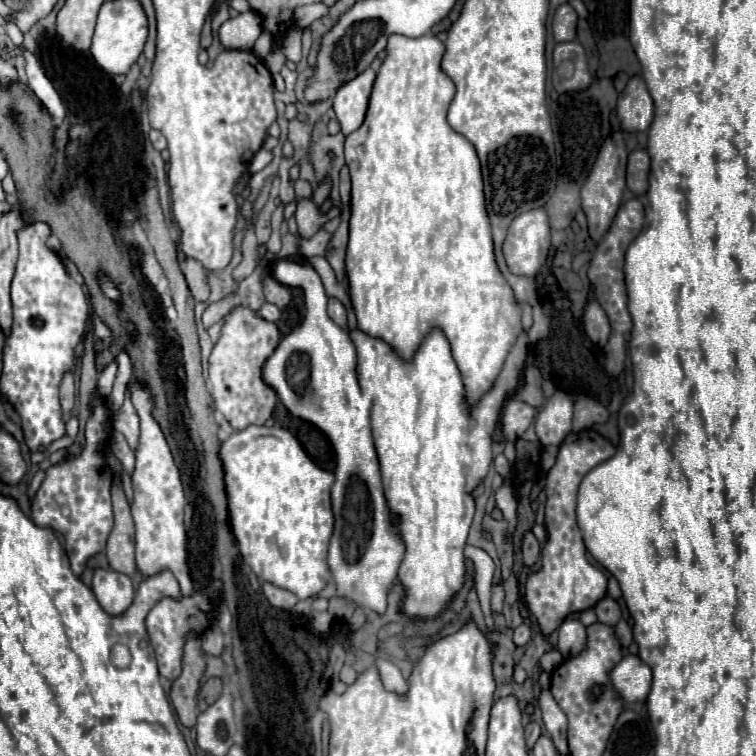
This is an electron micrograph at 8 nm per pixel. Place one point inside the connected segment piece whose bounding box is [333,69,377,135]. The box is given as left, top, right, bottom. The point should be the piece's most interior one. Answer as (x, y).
(350, 104)

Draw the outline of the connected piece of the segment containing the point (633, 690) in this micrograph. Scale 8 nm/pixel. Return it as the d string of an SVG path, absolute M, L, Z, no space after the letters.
M637 655L623 657L609 677L619 697L627 703L645 701L651 689L651 669Z

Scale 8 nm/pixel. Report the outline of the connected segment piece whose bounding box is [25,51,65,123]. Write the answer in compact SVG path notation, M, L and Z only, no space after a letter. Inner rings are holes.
M25 51L25 59L27 59L27 81L29 81L29 89L45 105L45 109L55 117L55 121L61 123L63 117L65 117L65 105L63 105L59 93L55 91L53 83L47 79L47 75L41 69L39 61L35 59L35 55L31 55L31 53Z

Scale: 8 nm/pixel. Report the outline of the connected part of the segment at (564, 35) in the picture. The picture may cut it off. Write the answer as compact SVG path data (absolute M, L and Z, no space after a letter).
M569 3L557 7L553 15L553 37L555 41L573 41L577 29L577 13Z

